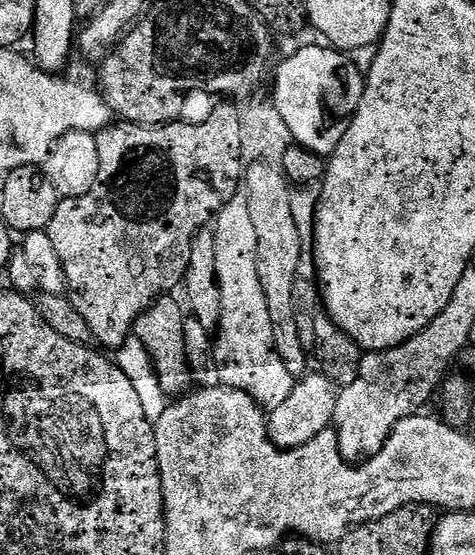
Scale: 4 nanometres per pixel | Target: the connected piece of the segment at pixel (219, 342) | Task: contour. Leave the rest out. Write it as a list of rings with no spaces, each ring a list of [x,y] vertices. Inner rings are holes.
[[[236,196],[218,213],[212,226],[216,236],[216,276],[220,284],[220,324],[214,338],[214,355],[218,365],[218,381],[240,392],[248,392],[263,410],[280,408],[292,396],[295,375],[289,374],[277,355],[272,332],[272,316],[268,316],[268,300],[260,284],[258,240],[252,224],[252,212],[244,196]]]

